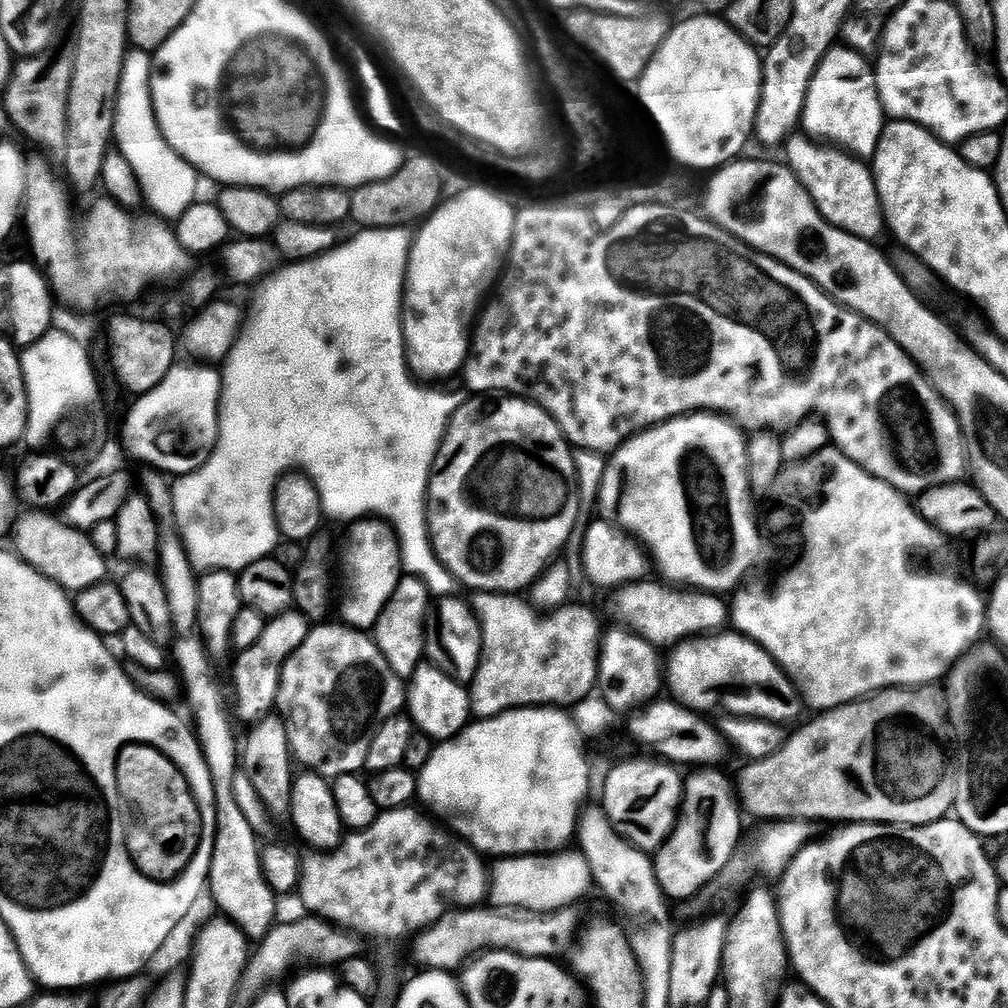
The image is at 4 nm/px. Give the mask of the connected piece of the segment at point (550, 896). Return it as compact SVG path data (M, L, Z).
M565 850L539 856L509 856L494 864L494 900L505 908L525 908L531 912L556 912L575 905L593 887L592 871L583 854Z

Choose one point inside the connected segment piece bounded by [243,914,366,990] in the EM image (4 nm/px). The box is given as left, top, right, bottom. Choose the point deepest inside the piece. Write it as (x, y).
(320, 940)

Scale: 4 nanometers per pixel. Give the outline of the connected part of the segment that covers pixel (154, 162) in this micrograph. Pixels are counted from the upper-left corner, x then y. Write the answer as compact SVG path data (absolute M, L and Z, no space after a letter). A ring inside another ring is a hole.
M131 82L120 85L120 99L116 106L114 144L124 155L126 162L134 166L134 174L140 183L143 203L149 204L160 215L157 217L168 222L175 222L182 214L186 214L190 205L197 203L198 173L173 150L170 142L166 142L156 121L156 112L152 108L152 98L147 87L139 88Z

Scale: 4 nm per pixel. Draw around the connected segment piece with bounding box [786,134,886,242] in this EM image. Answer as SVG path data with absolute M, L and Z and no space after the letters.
M804 134L789 136L786 141L787 148L788 167L800 179L828 224L873 242L879 241L880 235L885 235L884 207L876 189L875 175L865 161L834 146L821 146L815 139Z

